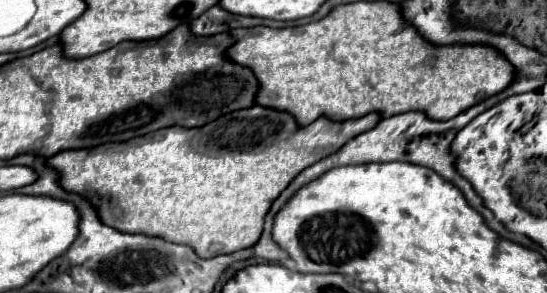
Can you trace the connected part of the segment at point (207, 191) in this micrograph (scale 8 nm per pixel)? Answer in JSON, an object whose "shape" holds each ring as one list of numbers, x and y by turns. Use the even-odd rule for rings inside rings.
{"shape":[[369,113,359,119,333,121,329,117,319,117,307,127,301,127,285,141,267,147,267,151,233,151,219,157,211,157,203,151,191,149,191,139,200,128,167,127,147,135,135,137,125,142,109,142,95,149,73,149,53,155,47,163,61,173,61,185,65,191,73,191,91,199,99,211,101,219,115,229,125,233,145,233,157,235,171,243,187,243,195,247,197,255,215,257,221,253,235,253,239,249,253,247,263,233,265,215,271,203,281,195,283,189,299,175,303,169,339,151,347,141,369,131,381,121,379,113]]}

